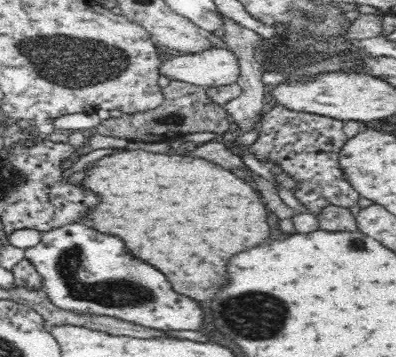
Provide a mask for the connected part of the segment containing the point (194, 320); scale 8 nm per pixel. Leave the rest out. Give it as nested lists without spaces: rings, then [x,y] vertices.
[[[61,225],[55,229],[44,230],[40,233],[40,241],[33,247],[25,248],[26,257],[41,274],[42,288],[49,299],[61,309],[76,309],[87,311],[95,315],[111,315],[141,325],[141,327],[156,330],[199,330],[202,327],[203,314],[198,303],[190,297],[179,295],[171,289],[171,283],[163,273],[153,269],[143,261],[135,261],[123,249],[123,243],[115,237],[107,237],[95,233],[85,225]]]

